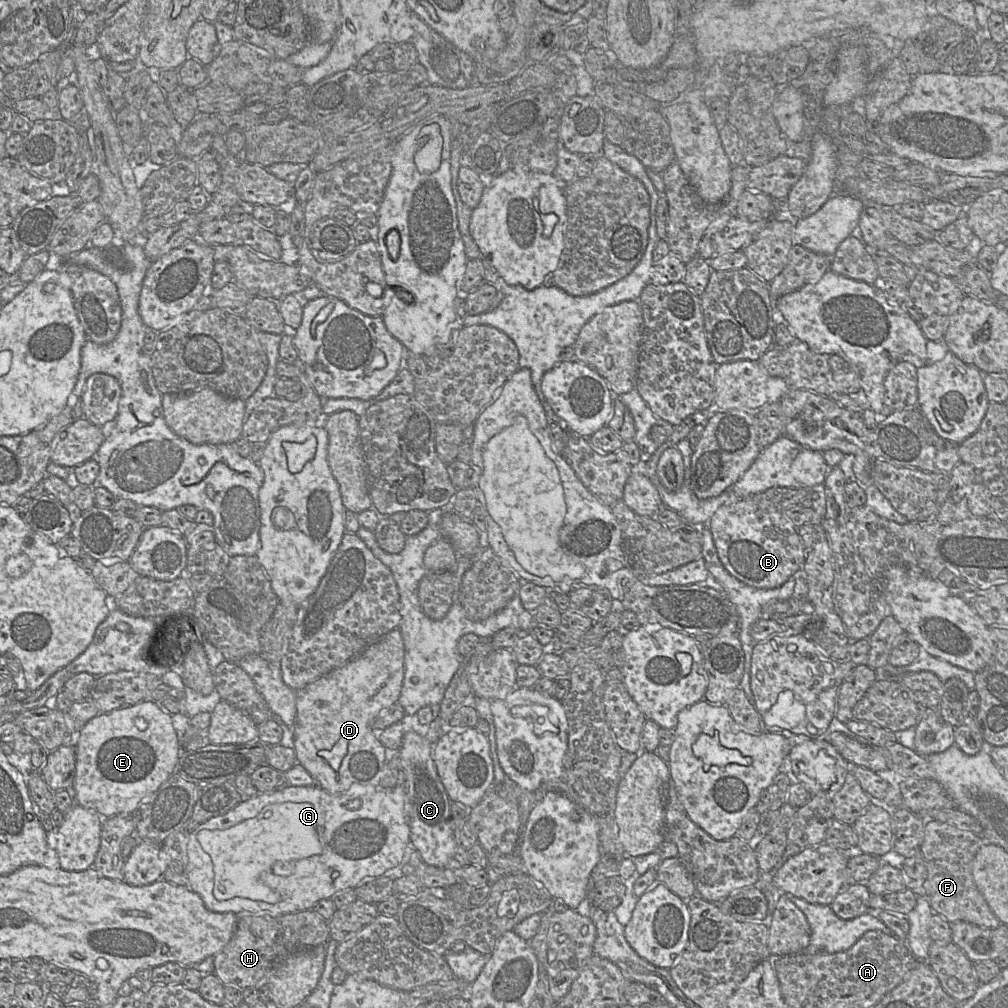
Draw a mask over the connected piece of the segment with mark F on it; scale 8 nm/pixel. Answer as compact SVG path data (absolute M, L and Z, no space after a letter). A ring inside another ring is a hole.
M938 820L926 821L924 838L919 848L927 869L924 896L933 912L950 924L964 921L984 928L996 928L1001 924L977 888L972 874L972 864L982 844L983 831L982 836L979 836L976 829L962 829Z

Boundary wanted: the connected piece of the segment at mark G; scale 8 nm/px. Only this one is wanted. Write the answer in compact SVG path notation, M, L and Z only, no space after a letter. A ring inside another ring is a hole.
M402 784L390 789L363 787L352 785L348 790L332 794L318 785L313 786L288 786L272 793L257 793L251 799L241 801L227 813L208 819L199 824L191 832L187 845L187 875L188 887L197 893L203 900L206 908L212 912L232 912L240 915L270 915L293 913L313 909L315 904L325 898L332 898L337 892L353 888L367 879L382 875L391 875L393 868L399 868L404 861L405 851L410 844L410 828L405 811L405 790Z

